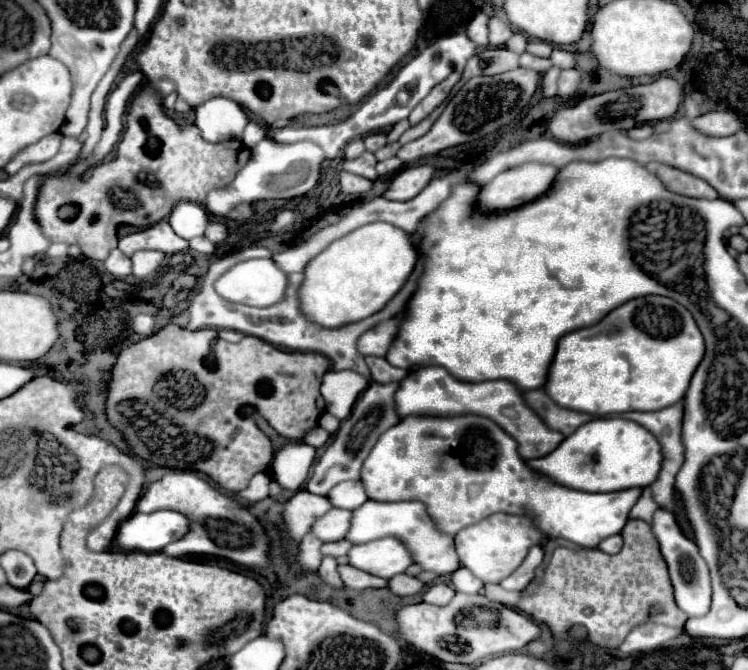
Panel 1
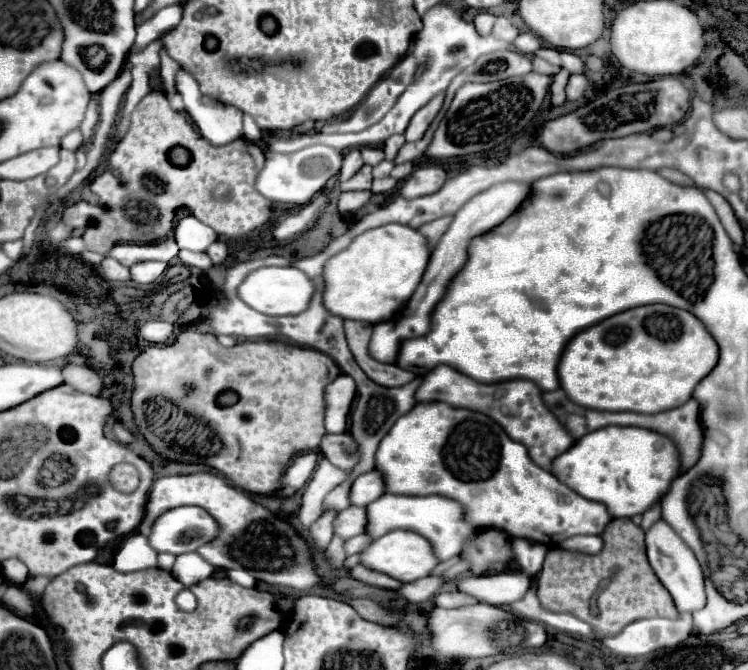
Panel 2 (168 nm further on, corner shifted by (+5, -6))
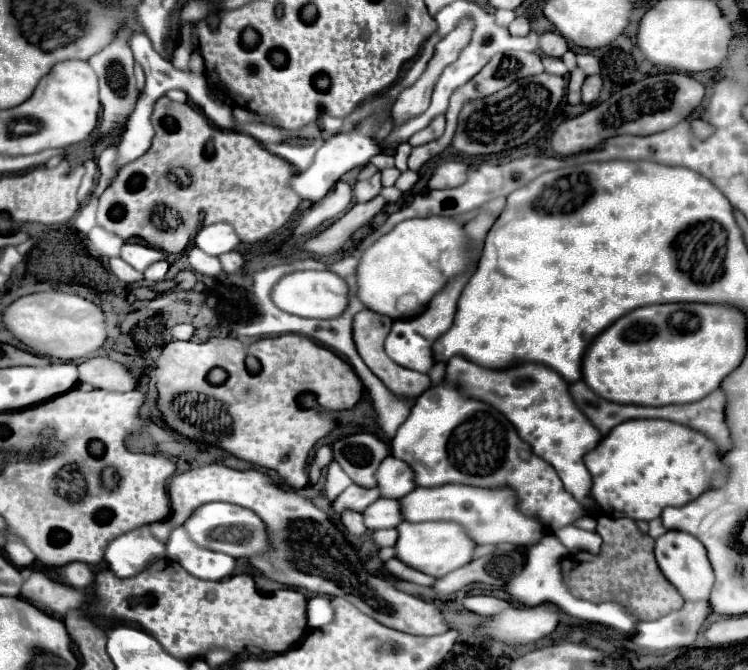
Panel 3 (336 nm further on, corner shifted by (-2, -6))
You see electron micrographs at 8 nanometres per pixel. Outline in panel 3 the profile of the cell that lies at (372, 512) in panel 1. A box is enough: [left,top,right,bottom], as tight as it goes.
[401,485,547,547]

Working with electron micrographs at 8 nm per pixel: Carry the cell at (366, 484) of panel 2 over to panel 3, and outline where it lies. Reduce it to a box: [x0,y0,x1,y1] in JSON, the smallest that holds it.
[375,457,417,499]

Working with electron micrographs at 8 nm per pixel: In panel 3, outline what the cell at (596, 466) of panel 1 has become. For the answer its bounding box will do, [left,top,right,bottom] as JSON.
[585,419,729,521]

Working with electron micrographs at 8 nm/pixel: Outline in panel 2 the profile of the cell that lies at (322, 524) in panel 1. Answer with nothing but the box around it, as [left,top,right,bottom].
[334,507,366,539]

